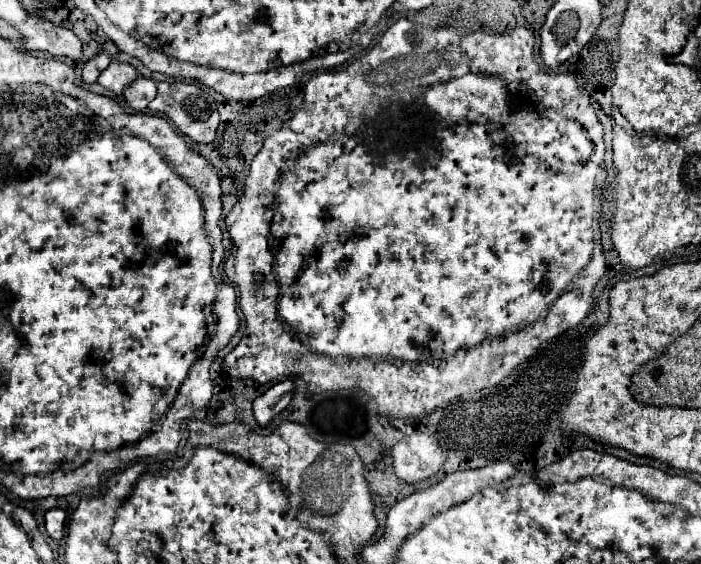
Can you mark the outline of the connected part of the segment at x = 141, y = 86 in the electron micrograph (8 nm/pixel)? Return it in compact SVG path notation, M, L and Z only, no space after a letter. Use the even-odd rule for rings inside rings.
M138 76L138 80L134 80L126 90L124 90L124 100L128 104L128 108L142 112L146 110L146 106L154 100L156 96L156 82Z

